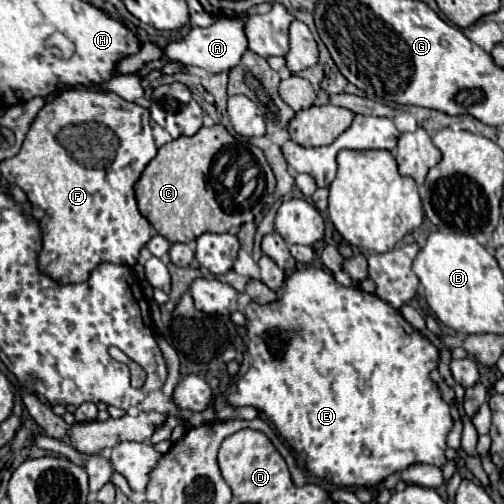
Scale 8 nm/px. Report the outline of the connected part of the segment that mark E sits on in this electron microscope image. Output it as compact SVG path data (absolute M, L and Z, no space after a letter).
M303 268L295 270L287 276L279 300L271 304L257 304L249 302L245 306L245 318L247 318L247 354L249 354L249 370L243 376L237 376L233 384L227 388L227 402L233 406L253 406L259 412L263 412L277 428L281 438L301 456L305 468L321 480L333 482L341 488L371 488L383 482L393 472L401 472L409 468L411 464L435 464L443 468L447 464L445 450L447 450L447 432L453 426L453 418L449 414L447 402L441 398L441 390L437 382L433 382L431 372L437 370L439 364L439 350L421 336L419 330L415 330L399 310L395 310L391 304L383 302L379 296L363 292L355 286L341 286L335 282L333 274L321 270L321 268Z

